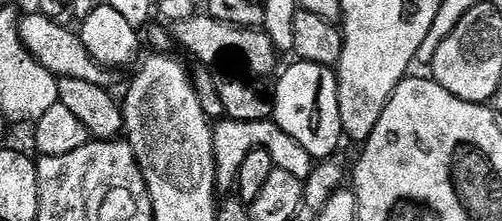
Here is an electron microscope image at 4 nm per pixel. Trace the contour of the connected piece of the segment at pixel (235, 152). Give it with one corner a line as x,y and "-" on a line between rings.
227,119
217,120
212,131
212,142
216,156
216,187
220,191
228,191
235,186
242,162
246,159
246,155
250,155
250,151
255,149
270,151
277,169
290,171
290,175
305,178
312,173
314,158
306,151
306,147
302,147
302,143
290,139
290,135
286,135
286,131
278,128
275,120
272,119
254,123
242,123

